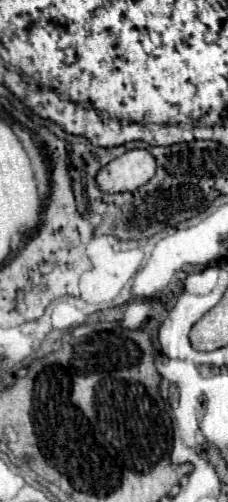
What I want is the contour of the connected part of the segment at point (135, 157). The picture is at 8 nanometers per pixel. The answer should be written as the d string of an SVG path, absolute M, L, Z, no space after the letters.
M130 150L118 158L114 158L110 164L106 164L98 176L96 184L100 190L108 194L124 192L124 190L136 190L144 186L156 172L156 160L146 150Z

